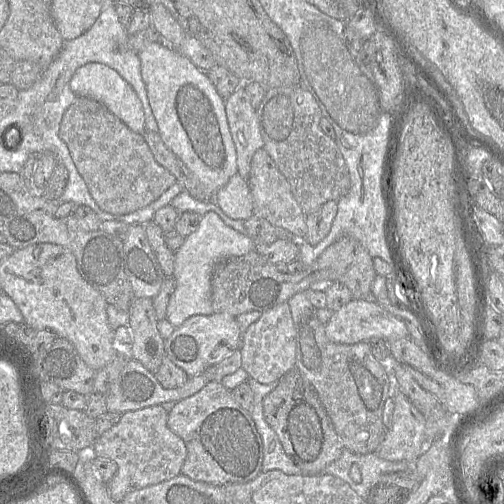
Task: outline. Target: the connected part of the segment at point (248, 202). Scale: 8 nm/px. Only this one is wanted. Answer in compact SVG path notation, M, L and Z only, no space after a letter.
M238 173L214 195L214 202L230 218L247 220L253 215L253 200L247 179Z

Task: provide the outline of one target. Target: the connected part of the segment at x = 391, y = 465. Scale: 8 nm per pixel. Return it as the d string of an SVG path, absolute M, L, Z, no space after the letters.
M344 448L341 457L349 460L353 467L349 470L338 468L332 462L327 475L335 476L346 482L358 496L365 500L367 500L371 489L379 484L382 475L414 470L413 463L387 461L375 453L360 455Z

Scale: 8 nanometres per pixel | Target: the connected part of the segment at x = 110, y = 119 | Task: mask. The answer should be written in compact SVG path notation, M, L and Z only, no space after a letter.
M92 98L75 99L63 115L59 137L67 144L92 198L107 213L122 215L142 209L177 181L155 160L143 135L130 130L102 103Z

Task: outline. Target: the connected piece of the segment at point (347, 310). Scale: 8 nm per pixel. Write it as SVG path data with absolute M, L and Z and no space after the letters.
M372 297L353 299L339 310L334 311L330 320L325 324L325 334L331 342L339 344L410 338L405 323L387 312Z

